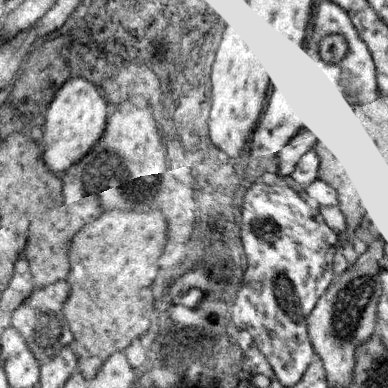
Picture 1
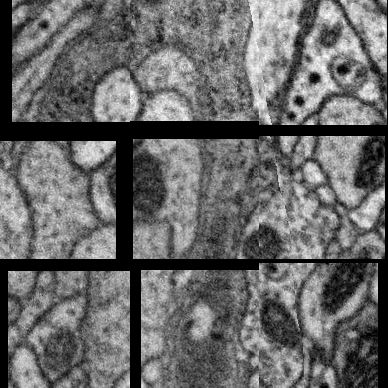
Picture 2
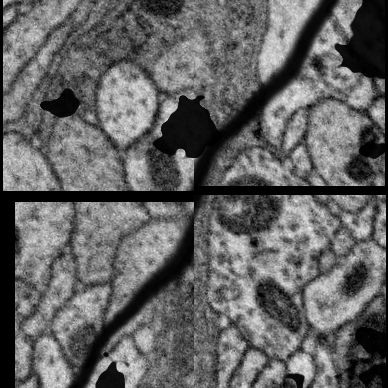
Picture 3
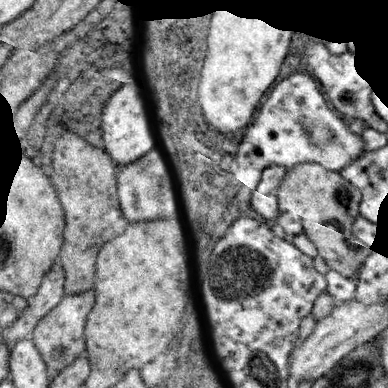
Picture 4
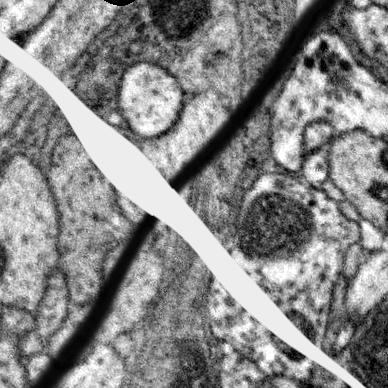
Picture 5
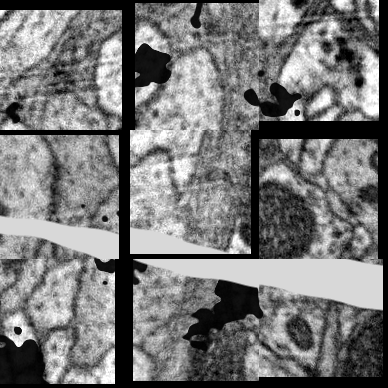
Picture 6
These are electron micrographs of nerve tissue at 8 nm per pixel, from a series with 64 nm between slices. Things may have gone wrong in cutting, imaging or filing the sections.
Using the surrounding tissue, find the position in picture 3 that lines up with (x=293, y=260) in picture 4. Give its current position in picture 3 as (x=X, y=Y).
(x=308, y=202)

